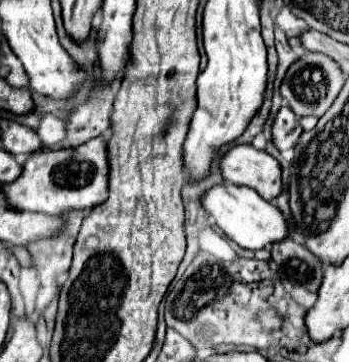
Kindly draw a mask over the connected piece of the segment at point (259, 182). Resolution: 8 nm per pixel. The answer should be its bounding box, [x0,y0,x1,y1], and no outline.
[219,145,281,201]

